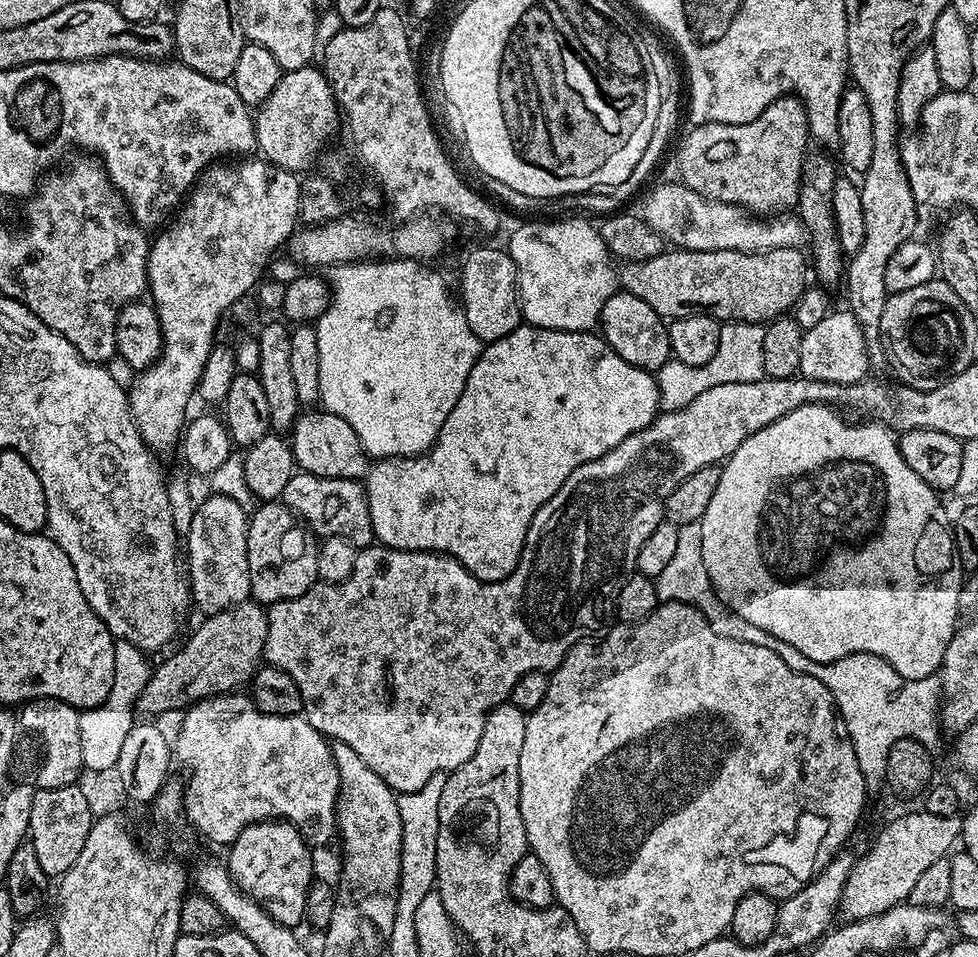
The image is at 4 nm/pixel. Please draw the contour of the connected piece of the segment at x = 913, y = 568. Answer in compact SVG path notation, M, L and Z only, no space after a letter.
M826 404L798 406L798 410L790 410L790 414L746 438L742 446L734 449L731 456L723 461L717 488L698 523L706 574L710 574L712 589L720 601L738 614L738 618L746 618L750 626L758 626L758 630L766 630L766 634L774 634L774 638L790 642L790 646L794 646L794 650L802 650L810 662L829 664L850 654L874 654L883 656L886 663L902 674L902 678L917 680L936 676L946 654L946 646L950 646L950 638L958 627L956 615L960 616L962 612L959 606L962 569L956 558L950 512L948 516L947 510L940 505L941 497L936 489L922 482L922 478L906 466L897 437L885 425L879 422L847 424L839 414L835 407Z

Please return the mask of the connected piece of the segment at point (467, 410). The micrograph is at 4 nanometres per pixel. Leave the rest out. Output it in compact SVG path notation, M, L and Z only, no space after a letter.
M524 322L521 323L519 328L515 328L510 334L506 334L502 338L485 343L480 349L480 357L478 362L474 362L474 370L470 370L470 378L466 378L466 386L462 386L462 394L458 394L458 402L454 402L454 410L450 410L450 414L446 418L446 422L442 422L442 430L436 436L436 443L428 449L427 452L422 452L418 456L385 456L383 458L376 458L371 461L372 465L368 468L368 473L363 476L364 461L369 461L369 455L364 451L362 442L354 434L354 430L350 426L350 422L340 420L338 414L327 410L304 410L296 418L296 423L292 425L290 429L290 443L292 446L292 456L296 459L296 468L300 470L306 470L310 474L318 474L319 476L346 476L353 480L362 480L364 486L364 493L368 495L368 505L370 506L370 518L372 519L372 535L377 541L385 548L397 548L398 550L406 550L407 552L439 552L445 556L453 556L457 562L462 565L467 572L474 572L479 580L485 580L487 584L493 584L499 580L505 580L513 569L518 566L520 561L520 555L524 549L524 543L530 539L529 525L535 521L536 512L539 510L541 503L548 499L549 495L556 491L558 485L562 482L566 482L566 478L570 478L570 474L574 470L578 470L578 466L590 462L594 458L606 454L612 449L614 444L622 442L630 434L634 434L638 430L642 430L648 424L651 424L656 419L657 413L660 412L660 395L658 390L654 387L654 376L651 372L641 372L634 366L630 366L626 362L626 358L621 356L613 356L611 348L607 347L603 339L598 338L595 331L589 330L587 332L563 332L562 330L550 330L549 328L534 328L531 324Z

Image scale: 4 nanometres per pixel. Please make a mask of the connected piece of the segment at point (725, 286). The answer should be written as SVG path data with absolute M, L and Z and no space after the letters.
M771 248L765 252L739 252L738 250L706 250L686 252L665 250L654 258L637 264L625 263L618 272L618 284L625 292L632 292L646 306L665 318L703 314L721 322L764 324L791 313L806 289L804 275L810 268L800 248Z

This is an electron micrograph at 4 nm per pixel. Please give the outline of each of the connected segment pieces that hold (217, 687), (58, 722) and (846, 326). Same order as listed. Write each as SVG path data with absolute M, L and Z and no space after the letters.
M255 602L233 604L221 612L205 615L203 619L181 652L155 665L138 705L145 717L158 718L156 716L163 712L179 713L198 700L235 693L243 689L240 687L243 684L245 687L261 667L268 629L265 605Z
M38 698L37 700L29 700L27 704L23 705L18 712L18 724L21 729L24 728L29 732L30 735L36 736L36 740L40 743L40 765L36 768L36 782L34 782L36 788L57 788L58 786L70 786L71 784L77 783L81 778L80 775L85 775L86 769L82 762L82 738L79 736L81 729L78 726L78 718L80 712L74 707L66 703L65 700L59 700L58 698Z
M847 310L829 311L816 326L803 330L802 354L799 375L806 380L834 382L835 384L857 384L868 372L869 341L864 339L860 324Z

